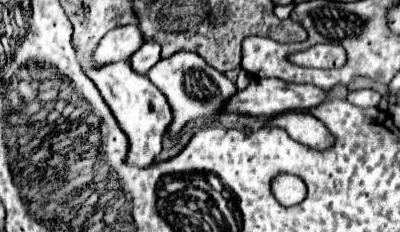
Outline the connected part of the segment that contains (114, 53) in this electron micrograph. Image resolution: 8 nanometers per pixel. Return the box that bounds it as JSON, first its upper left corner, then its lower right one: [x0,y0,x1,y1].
[93,25,143,65]

